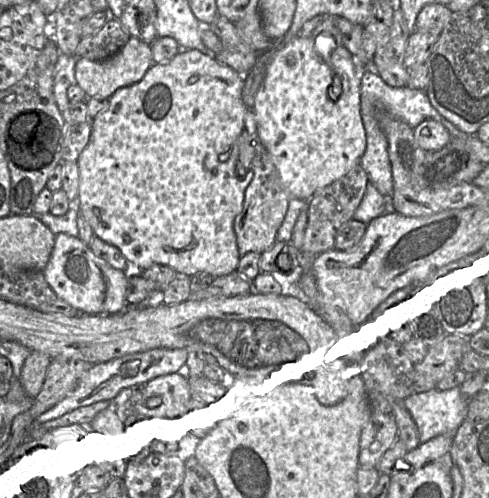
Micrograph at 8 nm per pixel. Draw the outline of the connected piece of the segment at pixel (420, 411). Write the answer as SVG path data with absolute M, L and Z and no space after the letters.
M412 384L405 392L405 402L414 414L420 439L441 434L455 436L460 424L465 420L467 411L467 397L462 394L460 386L446 390L435 386L425 392L417 392L415 388Z

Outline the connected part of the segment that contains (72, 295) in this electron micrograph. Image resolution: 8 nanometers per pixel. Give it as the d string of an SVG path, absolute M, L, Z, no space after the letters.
M55 235L50 259L43 270L44 278L63 301L86 315L112 315L126 306L127 274L97 257L78 237Z

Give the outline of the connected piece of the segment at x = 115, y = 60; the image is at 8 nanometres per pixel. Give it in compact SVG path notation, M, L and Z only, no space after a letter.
M130 37L117 53L105 60L92 61L83 57L77 58L76 84L82 88L88 98L109 99L117 89L139 82L153 64L151 44Z

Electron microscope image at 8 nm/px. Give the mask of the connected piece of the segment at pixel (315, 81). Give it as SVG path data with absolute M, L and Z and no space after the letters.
M297 36L276 52L274 59L267 69L265 79L256 94L253 112L255 114L259 139L268 150L279 174L281 183L291 197L309 201L317 190L343 177L360 163L367 143L361 116L361 85L361 68L354 59L354 56L344 46L336 46L330 54L323 55L316 50L315 37L303 38Z

